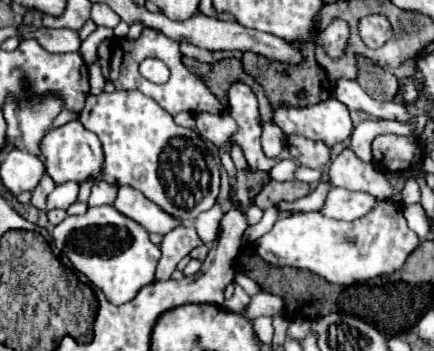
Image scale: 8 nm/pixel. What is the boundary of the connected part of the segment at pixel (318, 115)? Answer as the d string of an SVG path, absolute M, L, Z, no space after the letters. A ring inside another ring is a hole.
M335 98L307 108L281 106L273 114L273 122L285 136L295 134L311 140L323 140L327 146L347 140L353 132L349 108Z

